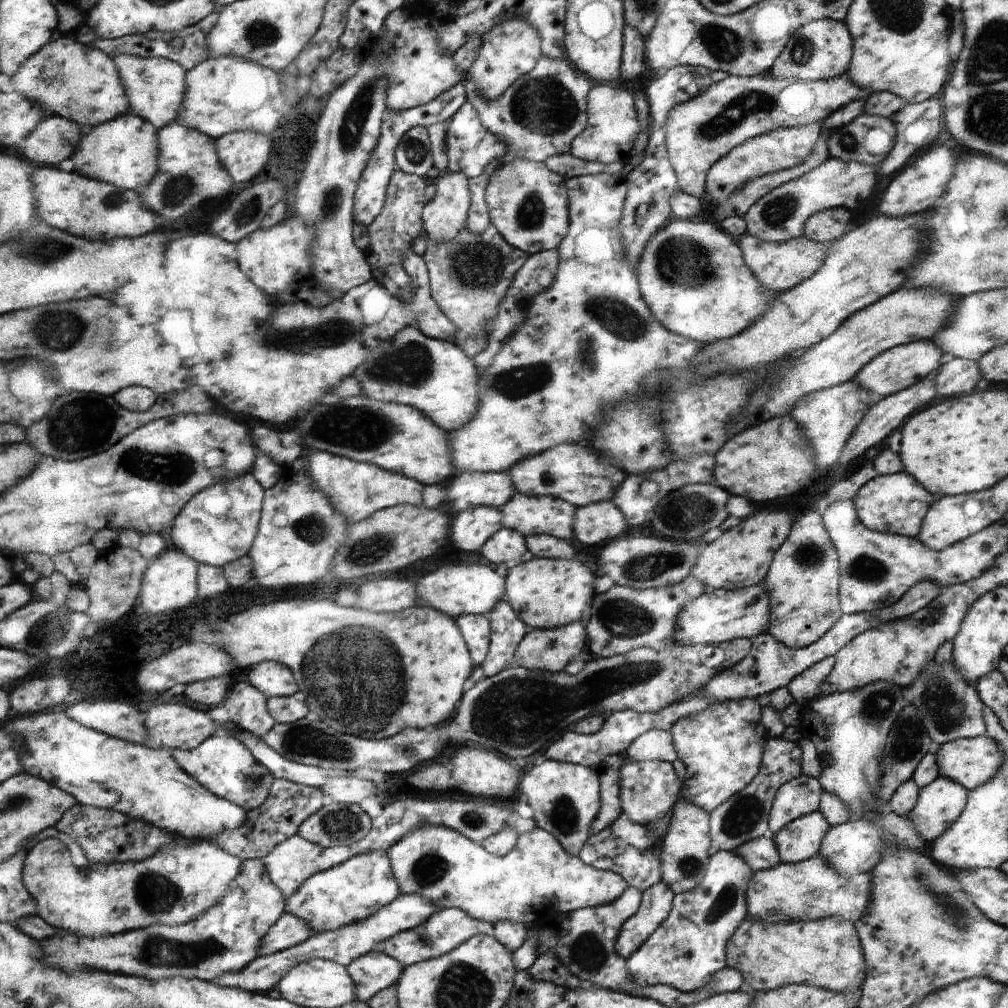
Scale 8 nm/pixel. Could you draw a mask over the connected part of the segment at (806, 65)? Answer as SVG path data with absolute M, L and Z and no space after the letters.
M818 19L807 21L801 27L802 32L798 32L794 40L789 40L771 73L778 78L795 78L800 81L832 80L844 75L853 53L853 38L846 23Z

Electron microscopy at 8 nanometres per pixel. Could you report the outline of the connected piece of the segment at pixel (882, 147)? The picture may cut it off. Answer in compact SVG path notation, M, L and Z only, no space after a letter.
M865 113L840 128L822 126L821 132L826 132L826 148L830 157L862 164L879 165L884 162L897 141L897 128L892 119Z

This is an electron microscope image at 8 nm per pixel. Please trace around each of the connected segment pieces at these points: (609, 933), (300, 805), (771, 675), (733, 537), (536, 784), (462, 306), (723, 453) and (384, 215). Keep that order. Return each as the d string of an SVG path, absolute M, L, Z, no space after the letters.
M628 887L624 894L614 903L603 904L601 907L584 907L559 914L550 922L541 920L528 926L529 934L536 932L538 944L536 954L544 954L550 950L558 960L569 968L584 985L594 985L611 991L632 993L639 984L629 971L628 960L617 952L617 938L620 928L628 918L633 917L641 908L642 893L634 887Z
M275 778L272 787L270 788L269 798L266 799L260 807L255 808L254 810L248 810L249 822L246 823L245 827L238 828L237 831L222 832L220 836L212 836L211 839L205 840L211 841L212 844L222 846L222 848L225 848L228 852L233 853L234 856L241 858L243 861L246 859L264 858L264 856L269 855L278 844L282 844L283 840L288 840L289 838L292 838L292 836L296 836L301 824L304 823L306 819L309 819L310 816L316 815L317 812L324 807L322 804L322 796L323 793L319 788L299 785L294 781Z
M843 614L836 626L828 632L828 634L818 639L816 643L804 648L788 648L785 644L774 640L773 636L768 633L762 633L755 637L752 641L750 654L744 660L740 660L734 664L732 668L726 668L724 672L720 672L718 676L714 676L712 680L696 694L702 695L706 692L708 696L714 696L718 700L736 701L745 698L760 699L769 692L774 692L782 686L788 686L792 679L796 679L807 668L813 667L821 660L834 656L838 650L842 650L845 644L848 644L855 636L858 636L865 630L872 629L881 620L874 618L871 614Z
M758 512L740 524L724 531L720 538L705 545L693 568L692 574L705 584L706 590L738 590L762 584L769 568L773 564L773 556L780 550L782 543L789 538L792 520L786 512Z
M546 759L522 775L521 794L534 810L538 828L550 832L570 856L578 856L589 840L593 824L601 812L601 778L596 769Z
M490 223L490 226L482 234L464 230L459 233L456 239L452 239L450 242L438 242L426 237L426 252L422 254L422 257L428 265L433 298L437 301L442 312L446 314L446 318L456 326L454 336L457 339L453 343L462 349L466 356L473 357L480 354L488 346L486 338L488 338L488 332L492 330L492 326L486 328L486 322L492 322L492 318L496 316L496 312L500 308L500 302L504 300L508 288L514 282L516 272L528 260L529 254L522 252L522 249L514 248L498 232L498 229Z
M791 415L777 416L743 429L728 440L715 456L714 480L734 496L748 500L770 500L798 492L814 472L812 454L798 434L797 421Z
M396 169L386 192L386 204L382 212L374 222L367 226L369 246L365 250L365 256L372 266L373 279L378 284L385 285L389 292L401 301L408 302L414 296L412 280L404 272L402 266L402 254L411 249L414 238L425 236L424 224L422 223L422 208L424 208L424 180L418 175L404 174Z

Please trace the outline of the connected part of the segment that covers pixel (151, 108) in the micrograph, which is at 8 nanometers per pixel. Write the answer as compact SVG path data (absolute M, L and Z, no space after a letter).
M116 54L113 58L118 62L126 88L129 89L130 102L133 105L131 112L149 120L159 130L176 124L181 119L182 110L186 108L186 100L189 99L189 70L182 64L164 57L142 58Z

